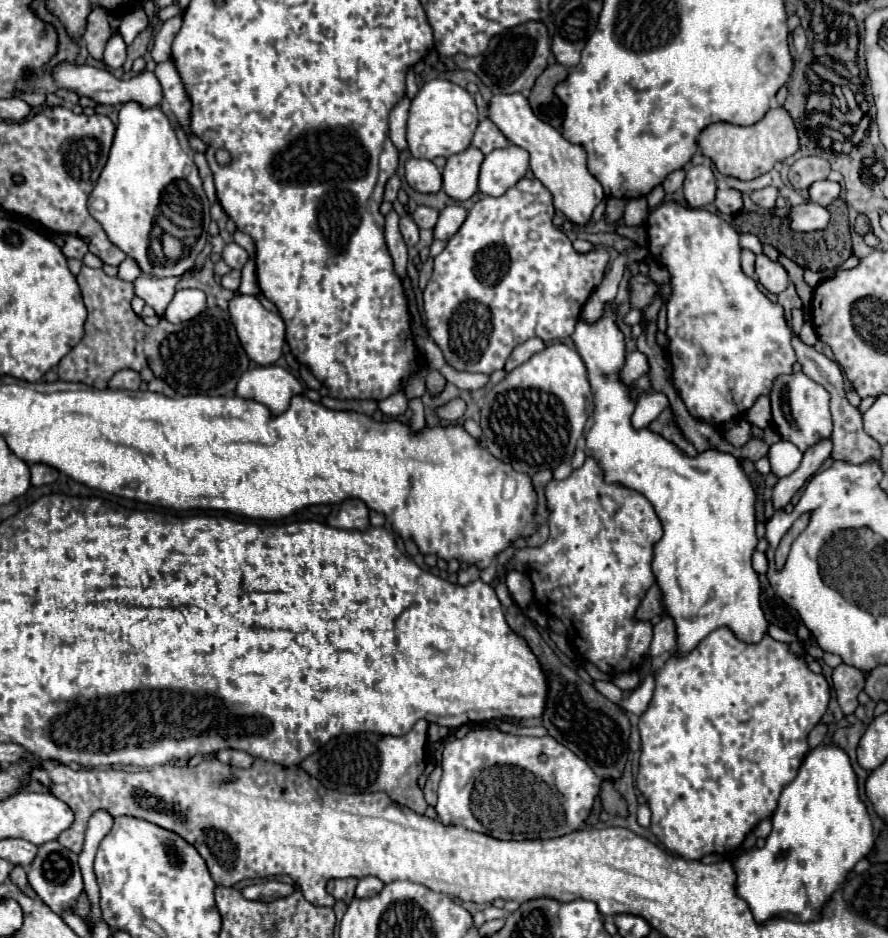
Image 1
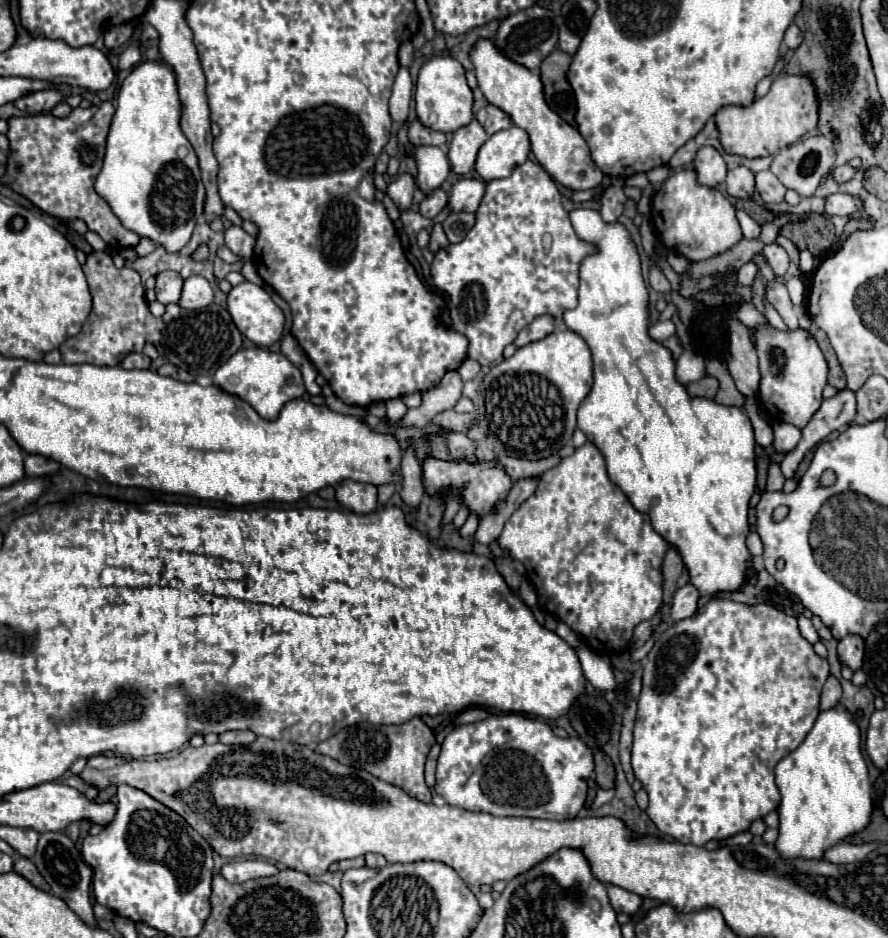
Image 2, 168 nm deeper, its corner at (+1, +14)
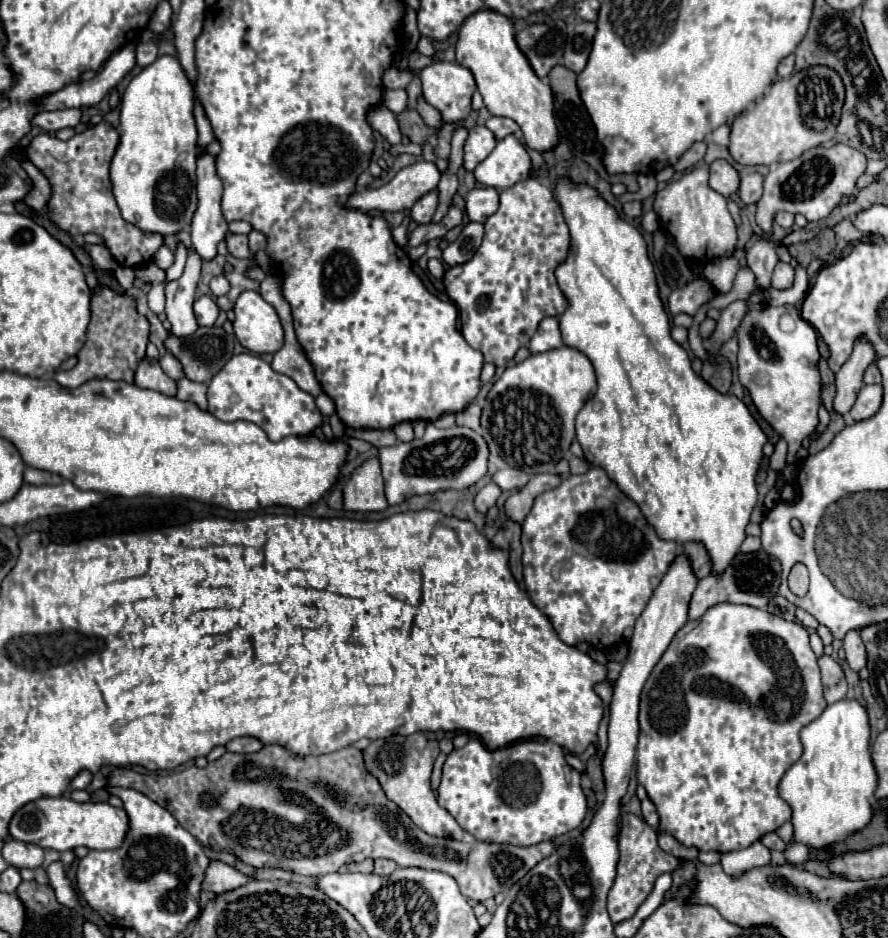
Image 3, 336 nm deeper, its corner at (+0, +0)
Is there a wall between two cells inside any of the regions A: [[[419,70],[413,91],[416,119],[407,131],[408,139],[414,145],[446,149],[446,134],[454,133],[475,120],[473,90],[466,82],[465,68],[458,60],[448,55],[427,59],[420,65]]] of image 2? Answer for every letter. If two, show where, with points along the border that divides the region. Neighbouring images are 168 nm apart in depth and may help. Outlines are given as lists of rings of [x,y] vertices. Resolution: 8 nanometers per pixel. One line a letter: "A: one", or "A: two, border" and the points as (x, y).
A: two, border (416, 119), (426, 128), (441, 131), (445, 135)

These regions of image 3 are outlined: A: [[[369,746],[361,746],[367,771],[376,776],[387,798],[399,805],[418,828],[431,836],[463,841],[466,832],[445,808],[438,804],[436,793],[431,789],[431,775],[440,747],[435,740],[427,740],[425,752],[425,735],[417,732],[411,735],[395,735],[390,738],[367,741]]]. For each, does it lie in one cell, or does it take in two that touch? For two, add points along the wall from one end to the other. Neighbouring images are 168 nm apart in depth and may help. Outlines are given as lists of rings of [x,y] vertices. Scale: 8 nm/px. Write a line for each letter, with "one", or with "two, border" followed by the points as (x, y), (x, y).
A: one

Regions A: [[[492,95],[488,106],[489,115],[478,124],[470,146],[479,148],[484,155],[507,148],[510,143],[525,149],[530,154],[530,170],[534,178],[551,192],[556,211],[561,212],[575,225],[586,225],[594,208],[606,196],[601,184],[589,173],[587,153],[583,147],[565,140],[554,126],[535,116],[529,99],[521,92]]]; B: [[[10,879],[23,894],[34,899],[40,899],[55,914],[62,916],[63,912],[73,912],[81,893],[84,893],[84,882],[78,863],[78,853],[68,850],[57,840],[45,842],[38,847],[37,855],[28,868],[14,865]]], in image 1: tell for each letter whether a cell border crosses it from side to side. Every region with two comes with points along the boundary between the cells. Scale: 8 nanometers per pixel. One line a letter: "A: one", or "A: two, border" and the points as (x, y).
A: two, border (488, 116), (490, 121), (510, 142)
B: two, border (27, 868), (25, 870), (27, 881), (38, 898)

